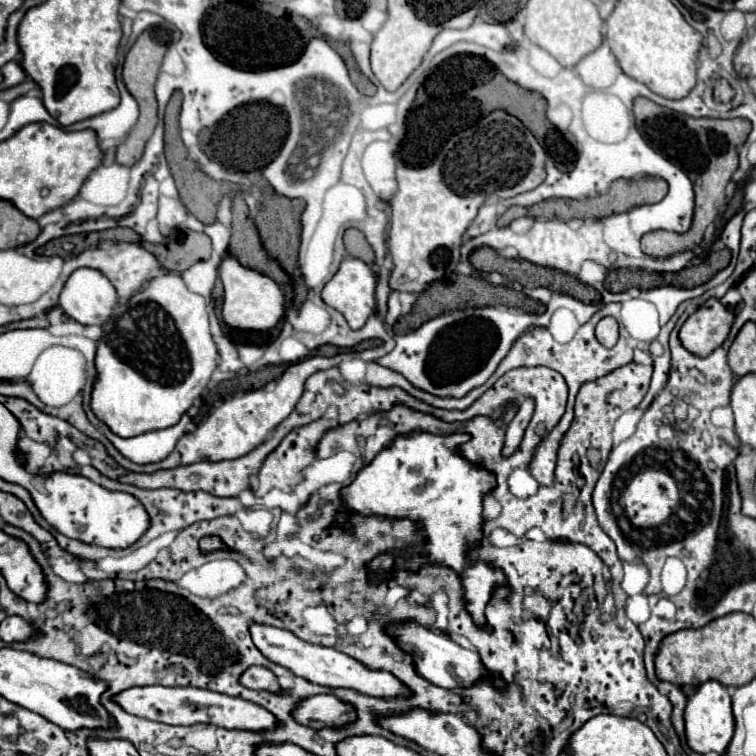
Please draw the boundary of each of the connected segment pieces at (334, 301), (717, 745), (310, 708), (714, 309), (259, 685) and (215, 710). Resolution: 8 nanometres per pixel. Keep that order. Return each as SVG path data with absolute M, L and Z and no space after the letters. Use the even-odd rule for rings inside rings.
M347 258L341 262L337 274L325 284L323 300L339 310L353 330L365 326L367 318L375 312L375 286L377 274L363 260Z
M709 680L709 682L701 684L695 690L695 694L687 700L685 728L687 728L687 744L691 750L695 750L699 754L707 754L707 752L725 754L729 748L729 740L733 738L733 732L735 732L729 690L723 684L719 684L717 680Z
M319 694L303 700L293 718L309 728L341 728L341 724L353 724L353 708L333 694Z
M709 298L683 324L679 332L681 344L697 356L707 356L725 342L733 318L735 314L729 306L721 304L719 298Z
M251 666L243 676L241 676L241 684L253 690L265 690L265 692L283 692L283 688L279 686L277 676L273 676L273 672L269 672L267 668L261 666Z
M143 686L129 688L121 692L115 702L129 714L141 716L153 722L163 722L171 726L193 726L193 724L213 724L225 730L249 730L249 732L265 732L277 724L271 712L265 712L259 704L253 704L243 698L225 696L211 690L201 688L165 688L165 686Z

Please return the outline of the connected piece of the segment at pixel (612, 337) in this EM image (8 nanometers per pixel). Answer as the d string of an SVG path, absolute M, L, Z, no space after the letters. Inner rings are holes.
M603 318L599 324L597 324L597 328L595 328L595 336L597 336L597 340L603 344L603 346L607 346L607 348L611 348L611 346L615 346L617 344L617 338L619 338L619 326L617 326L617 320L615 318Z

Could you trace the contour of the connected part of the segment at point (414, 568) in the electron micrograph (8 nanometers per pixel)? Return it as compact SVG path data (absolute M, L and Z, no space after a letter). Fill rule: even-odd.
M413 432L413 436L397 436L389 448L383 448L357 472L349 486L341 488L341 500L345 500L349 512L419 522L417 554L403 558L401 568L409 572L419 572L427 564L453 568L461 578L467 612L479 628L485 628L483 610L489 604L491 594L497 588L507 586L507 580L501 568L483 560L471 560L467 552L481 546L485 524L483 498L497 486L495 472L489 472L487 468L481 468L481 464L473 464L459 454L459 446L469 440L471 434L467 432L449 436Z

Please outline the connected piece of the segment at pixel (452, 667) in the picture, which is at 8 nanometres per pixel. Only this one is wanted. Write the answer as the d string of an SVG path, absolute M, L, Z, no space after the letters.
M415 622L401 624L401 626L389 626L389 634L395 636L399 640L399 646L413 656L415 670L423 678L433 682L435 686L441 686L441 688L469 688L469 686L487 678L487 680L491 680L493 688L497 688L497 690L505 688L503 678L495 676L491 670L487 670L477 652L455 644L451 638L447 638L443 634L433 634L429 628L423 628Z

